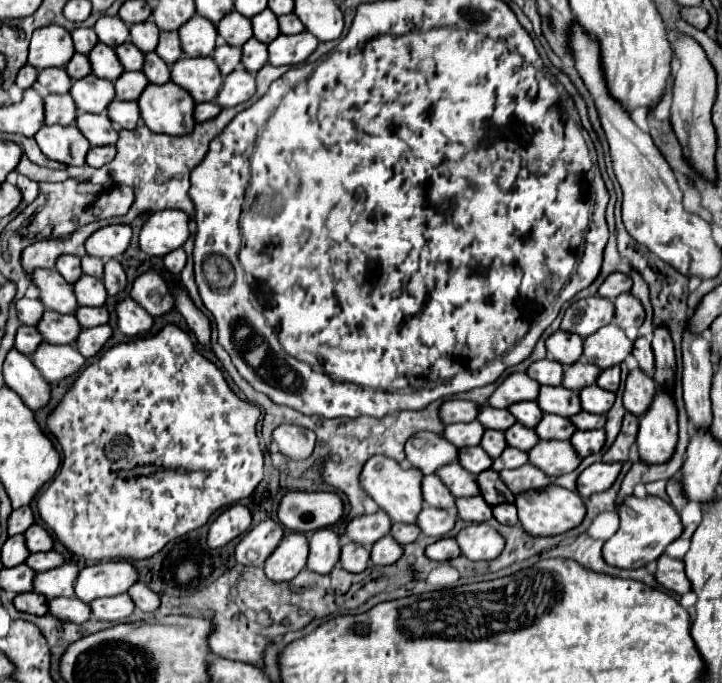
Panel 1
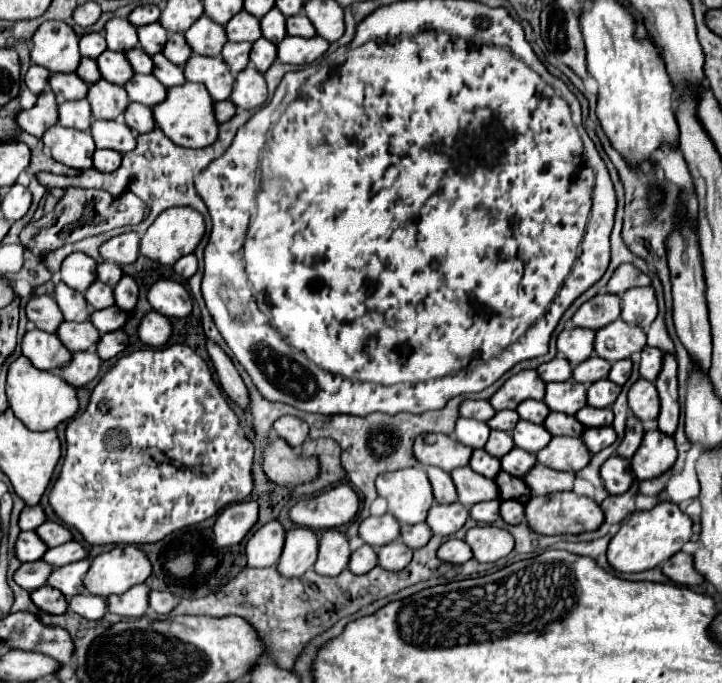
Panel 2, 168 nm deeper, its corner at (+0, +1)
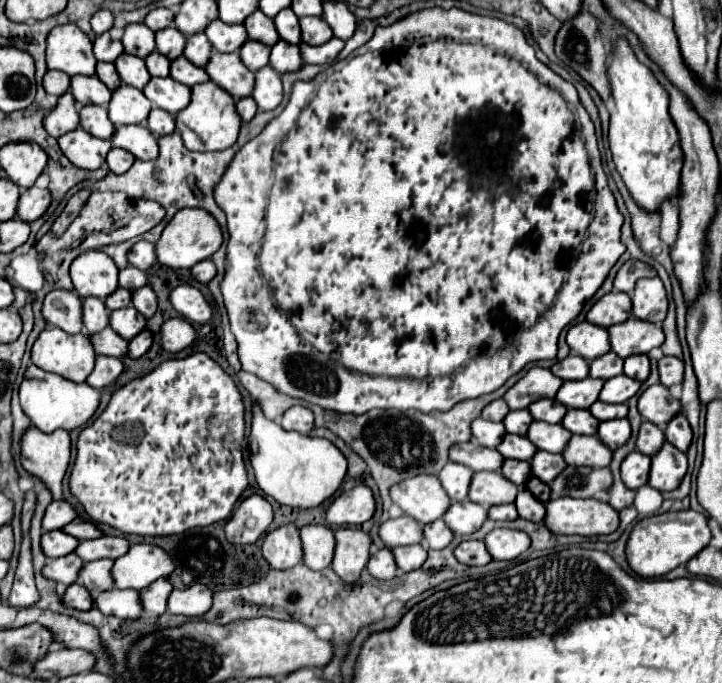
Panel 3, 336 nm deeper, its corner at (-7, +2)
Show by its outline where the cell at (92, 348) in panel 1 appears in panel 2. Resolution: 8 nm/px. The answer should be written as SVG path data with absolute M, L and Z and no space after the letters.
M113 331L113 333L105 333L101 335L101 339L97 341L95 353L105 361L115 357L117 353L121 353L127 347L127 335L123 331Z

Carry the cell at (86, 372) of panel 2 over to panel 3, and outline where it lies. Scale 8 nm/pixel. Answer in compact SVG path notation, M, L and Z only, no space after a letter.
M98 356L96 358L96 366L92 370L92 374L88 376L86 384L90 384L92 388L100 390L104 386L110 386L124 370L122 360L118 358L110 358L110 356Z

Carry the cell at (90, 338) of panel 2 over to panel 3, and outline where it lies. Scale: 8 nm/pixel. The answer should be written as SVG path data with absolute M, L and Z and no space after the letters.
M104 328L102 332L90 336L96 354L104 354L104 356L116 356L116 358L124 358L128 354L128 342L124 338L120 338L112 328Z

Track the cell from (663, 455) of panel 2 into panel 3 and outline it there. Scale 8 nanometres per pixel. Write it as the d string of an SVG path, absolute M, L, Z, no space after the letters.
M664 444L664 448L652 456L650 470L650 486L660 492L676 490L688 470L688 458L684 452L676 450L672 444Z

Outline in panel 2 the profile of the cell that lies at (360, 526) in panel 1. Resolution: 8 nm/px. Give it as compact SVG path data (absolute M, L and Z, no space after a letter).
M385 513L381 517L367 517L359 525L359 537L373 549L379 549L381 545L391 543L399 537L399 523L391 513Z

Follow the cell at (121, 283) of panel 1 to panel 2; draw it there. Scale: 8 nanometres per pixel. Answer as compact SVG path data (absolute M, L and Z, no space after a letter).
M123 275L121 281L117 283L117 287L113 289L113 293L115 293L115 305L121 307L123 311L131 311L137 303L139 289L137 289L137 283L133 277Z

